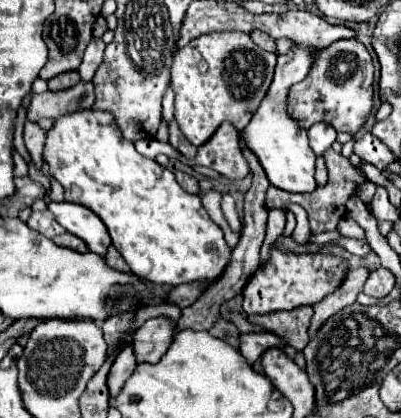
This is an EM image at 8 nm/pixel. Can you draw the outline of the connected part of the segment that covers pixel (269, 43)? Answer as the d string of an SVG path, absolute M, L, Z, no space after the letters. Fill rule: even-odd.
M252 31L252 41L260 47L260 49L264 49L264 51L270 51L270 53L278 53L278 49L276 49L276 41L270 37L270 35L266 35L266 33L262 33L262 31Z

